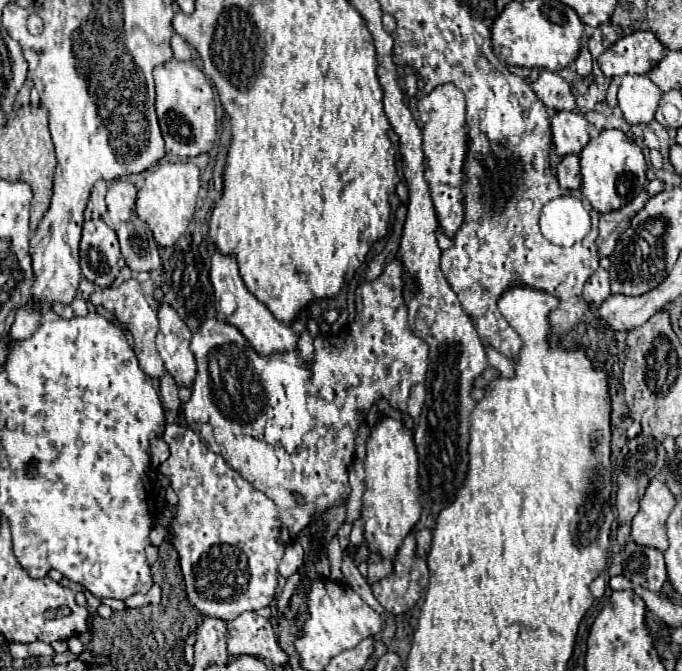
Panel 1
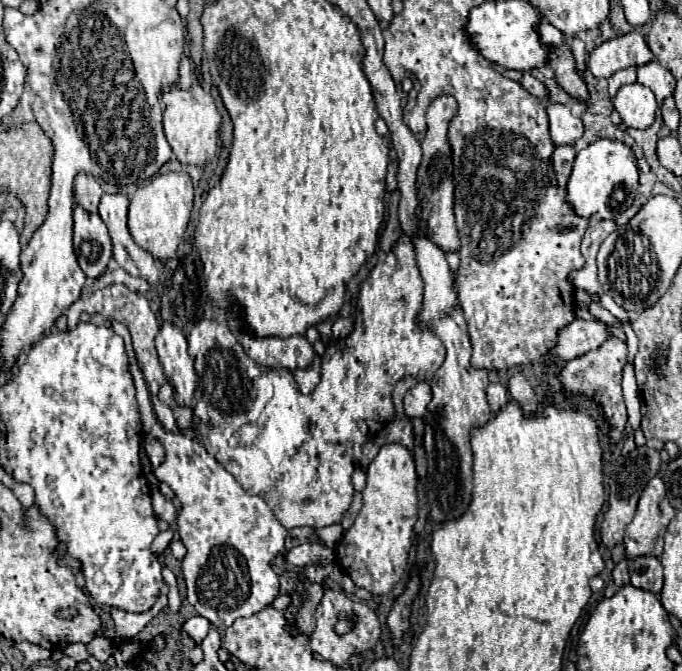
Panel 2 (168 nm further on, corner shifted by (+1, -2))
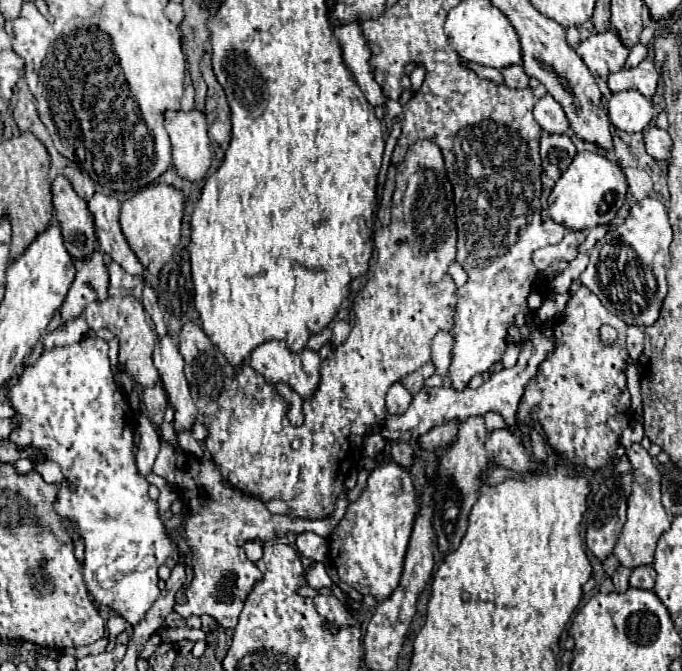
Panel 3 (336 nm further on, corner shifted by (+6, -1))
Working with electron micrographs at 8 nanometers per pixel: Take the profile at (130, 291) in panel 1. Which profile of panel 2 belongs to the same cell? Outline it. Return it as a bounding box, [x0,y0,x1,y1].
[111,284,165,396]

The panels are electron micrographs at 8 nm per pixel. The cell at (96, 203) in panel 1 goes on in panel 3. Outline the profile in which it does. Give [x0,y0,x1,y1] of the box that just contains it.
[64,167,94,199]

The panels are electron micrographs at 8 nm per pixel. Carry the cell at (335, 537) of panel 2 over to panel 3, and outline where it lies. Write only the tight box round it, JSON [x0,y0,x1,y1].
[152,441,348,629]

